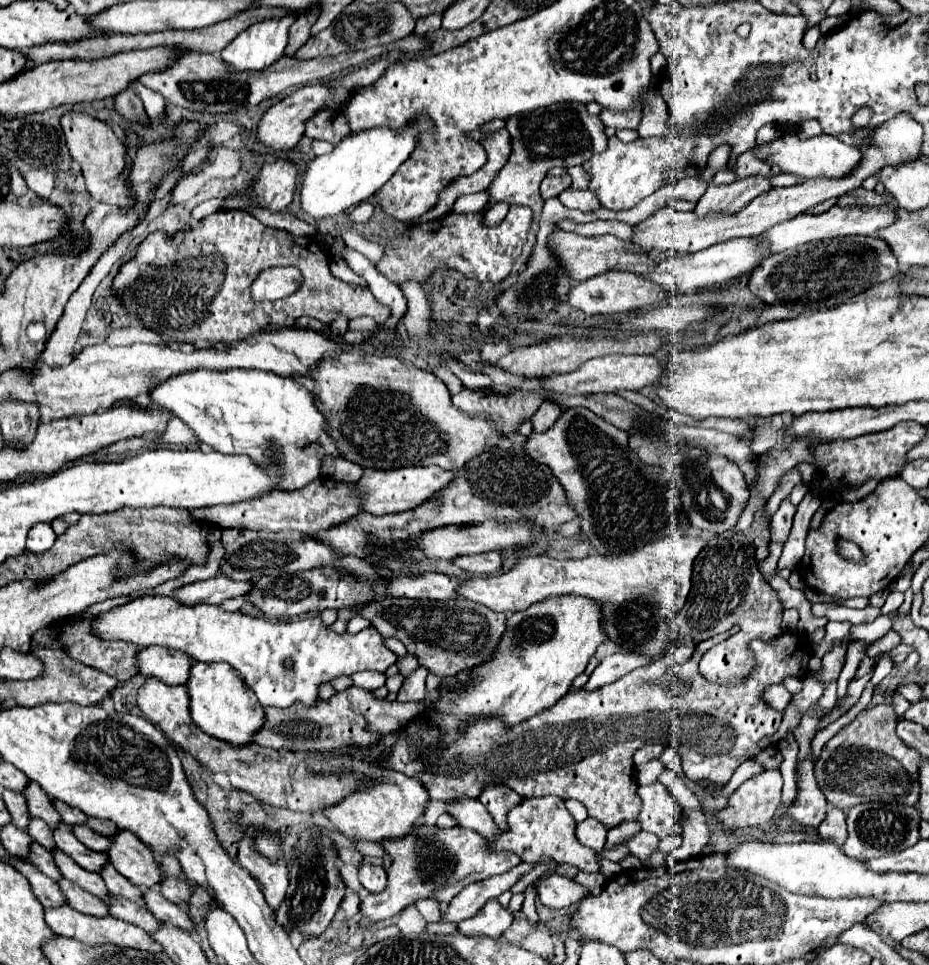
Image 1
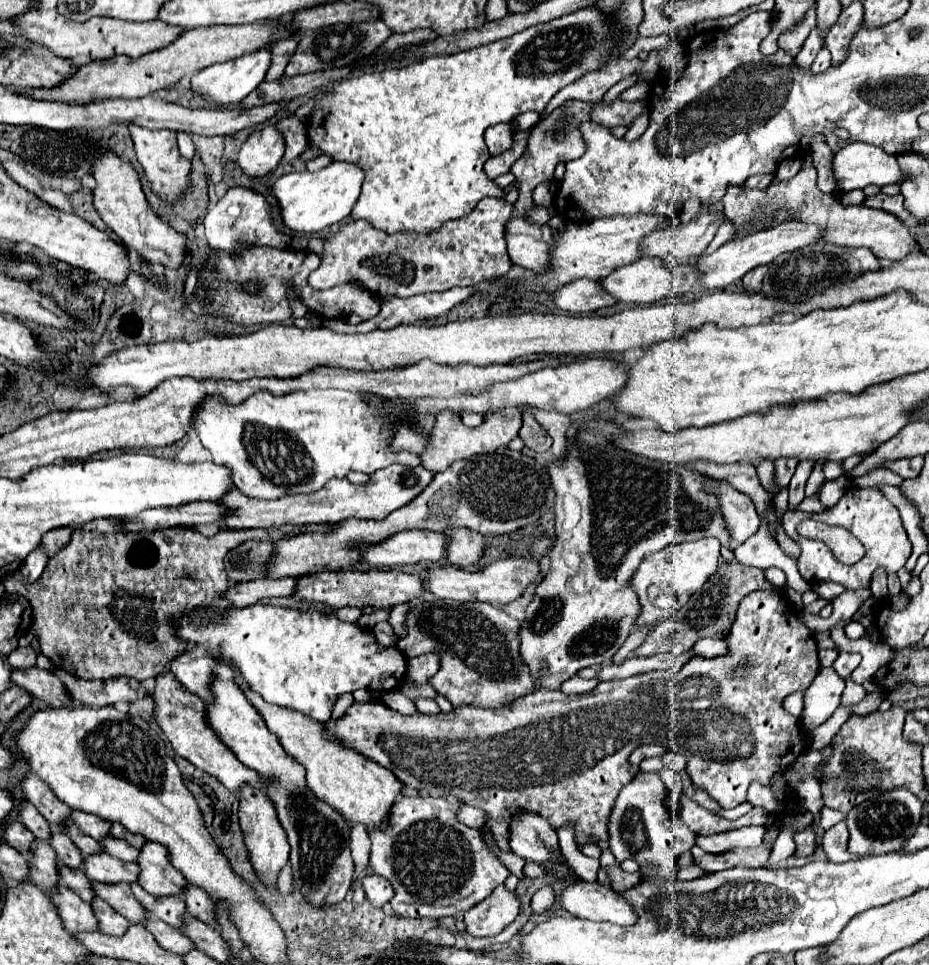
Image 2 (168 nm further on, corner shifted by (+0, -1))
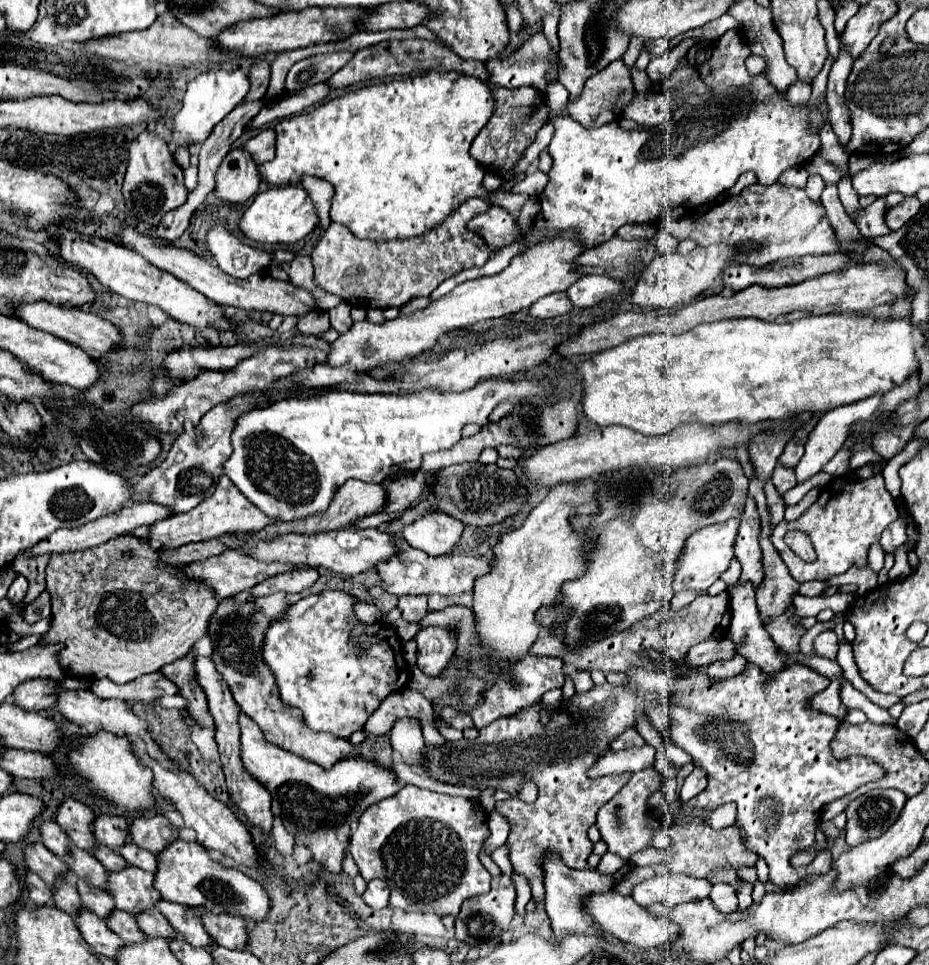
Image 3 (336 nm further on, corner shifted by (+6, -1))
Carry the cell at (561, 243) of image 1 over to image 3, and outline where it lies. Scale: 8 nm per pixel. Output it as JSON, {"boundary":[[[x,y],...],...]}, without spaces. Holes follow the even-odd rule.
{"boundary":[[[491,205],[485,215],[471,219],[469,229],[479,233],[493,253],[505,247],[505,243],[513,243],[513,239],[519,239],[517,219],[499,205]]]}

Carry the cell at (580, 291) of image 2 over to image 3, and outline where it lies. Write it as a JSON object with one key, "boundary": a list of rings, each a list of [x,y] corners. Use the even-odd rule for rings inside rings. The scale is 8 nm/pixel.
{"boundary":[[[553,293],[533,303],[533,307],[529,307],[529,313],[531,317],[537,317],[537,319],[553,319],[553,317],[571,313],[571,309],[573,305],[569,303],[569,299],[565,299],[565,293]]]}

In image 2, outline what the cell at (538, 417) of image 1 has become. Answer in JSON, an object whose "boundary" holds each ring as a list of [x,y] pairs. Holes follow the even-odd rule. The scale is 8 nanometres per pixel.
{"boundary":[[[523,411],[523,427],[519,431],[519,437],[523,439],[525,447],[533,449],[537,455],[543,455],[551,449],[551,437],[549,433],[535,421],[535,417],[527,411]]]}

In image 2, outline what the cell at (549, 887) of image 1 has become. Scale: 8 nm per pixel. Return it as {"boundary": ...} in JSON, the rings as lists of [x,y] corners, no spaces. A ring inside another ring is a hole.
{"boundary":[[[599,881],[569,883],[561,895],[561,903],[571,915],[581,919],[607,921],[621,927],[637,923],[633,905]]]}

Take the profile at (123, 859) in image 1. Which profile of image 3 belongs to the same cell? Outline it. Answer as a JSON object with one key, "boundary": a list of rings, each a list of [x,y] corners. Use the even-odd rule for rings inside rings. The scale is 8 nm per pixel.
{"boundary":[[[181,839],[169,843],[169,847],[165,847],[161,855],[157,855],[157,871],[153,885],[157,887],[163,899],[187,907],[201,907],[203,911],[231,913],[261,921],[269,909],[269,897],[263,891],[261,883],[257,883],[239,869],[231,869],[213,861],[199,843],[189,843]]]}

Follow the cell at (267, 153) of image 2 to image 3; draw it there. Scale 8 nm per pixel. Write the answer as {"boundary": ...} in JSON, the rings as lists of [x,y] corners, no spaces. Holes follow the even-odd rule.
{"boundary":[[[231,149],[215,177],[215,195],[223,203],[245,203],[259,189],[259,165],[245,155],[245,149]]]}

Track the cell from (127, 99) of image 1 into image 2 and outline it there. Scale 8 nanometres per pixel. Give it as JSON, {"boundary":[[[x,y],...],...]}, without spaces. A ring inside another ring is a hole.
{"boundary":[[[129,127],[133,143],[135,143],[135,155],[145,171],[145,179],[151,183],[151,191],[159,195],[159,199],[167,205],[175,205],[183,193],[189,189],[189,173],[191,163],[181,157],[177,149],[177,137],[173,131],[149,131],[145,127]]]}

